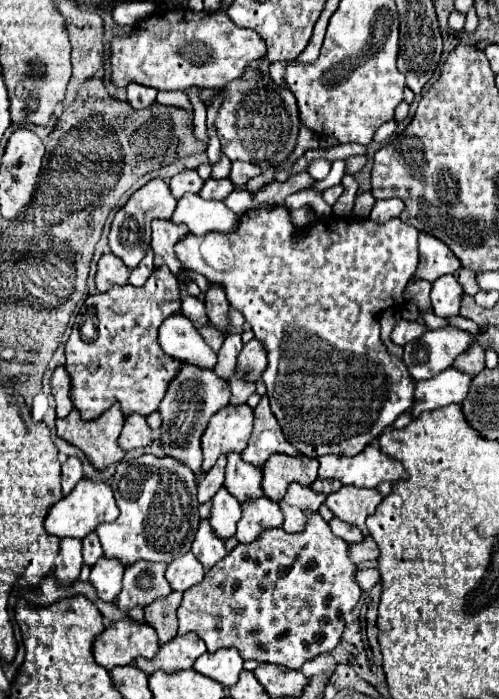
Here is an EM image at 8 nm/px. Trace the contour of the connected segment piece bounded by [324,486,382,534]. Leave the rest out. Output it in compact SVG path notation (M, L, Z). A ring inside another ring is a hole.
M342 486L338 492L332 492L324 504L332 510L334 516L338 516L344 522L356 524L364 534L368 534L368 530L364 528L364 522L380 502L382 502L382 496L374 488L366 490L366 488Z

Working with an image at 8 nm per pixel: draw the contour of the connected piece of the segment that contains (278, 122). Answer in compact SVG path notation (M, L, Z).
M262 74L250 82L236 78L232 84L226 84L226 90L228 94L216 120L222 152L232 162L244 160L262 168L274 168L288 160L296 148L300 132L300 112L292 92L276 86L268 76Z

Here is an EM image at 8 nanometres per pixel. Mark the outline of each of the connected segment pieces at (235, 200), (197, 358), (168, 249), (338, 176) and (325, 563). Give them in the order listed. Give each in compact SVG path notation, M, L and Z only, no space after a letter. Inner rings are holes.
M234 190L232 192L232 196L228 196L228 200L224 200L224 204L230 208L230 210L234 210L234 212L240 212L240 214L244 214L244 212L248 212L248 204L252 204L252 196L250 196L250 192L240 192L240 190Z
M174 312L162 322L158 332L158 344L168 356L188 360L200 368L214 368L216 364L216 354L210 350L210 346L202 340L198 330L182 312Z
M152 220L152 250L154 266L168 266L174 274L182 270L182 264L174 256L174 244L188 234L188 226L174 224L172 220Z
M336 160L332 162L329 175L323 181L316 181L316 183L312 186L312 189L322 192L328 188L340 184L345 174L345 169L345 160Z
M304 512L306 516L306 526L302 532L296 532L296 534L288 534L284 532L282 528L266 528L264 532L260 532L260 536L250 542L250 544L238 544L232 552L228 552L216 566L212 566L204 580L192 588L188 588L184 592L184 598L182 598L182 604L178 608L178 634L186 634L186 632L196 632L208 652L216 652L220 648L238 648L240 656L244 660L256 660L256 662L272 662L272 664L282 664L286 668L292 668L292 670L300 670L304 662L308 662L310 658L322 654L322 652L330 652L332 648L336 648L336 644L340 642L340 636L342 636L342 630L344 630L344 616L348 612L352 612L352 608L358 604L360 600L360 594L362 590L356 586L356 582L352 580L352 574L354 574L354 564L350 562L348 558L348 544L344 544L344 540L340 540L338 536L332 536L332 530L328 528L328 522L318 514L318 512Z

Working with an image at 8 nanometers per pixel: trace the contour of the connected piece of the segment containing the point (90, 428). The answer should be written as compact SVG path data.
M114 404L112 408L108 408L108 410L106 410L102 416L98 416L96 420L84 420L84 418L80 416L80 412L74 408L66 418L58 418L58 420L56 420L56 430L58 430L58 436L60 436L60 438L64 438L66 442L78 446L96 468L104 470L106 466L120 462L122 456L124 456L124 452L122 452L122 450L118 448L118 444L116 444L116 438L120 436L122 424L124 424L124 414L122 414L120 406Z

